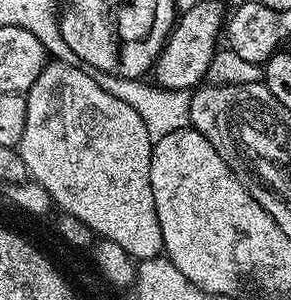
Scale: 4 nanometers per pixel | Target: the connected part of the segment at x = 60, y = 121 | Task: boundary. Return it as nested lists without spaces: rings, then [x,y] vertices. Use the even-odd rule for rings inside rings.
[[[61,62],[47,63],[40,78],[36,78],[36,82],[30,87],[29,92],[25,93],[25,97],[26,129],[18,143],[17,152],[24,160],[24,165],[29,172],[29,179],[42,187],[50,195],[51,201],[55,205],[59,204],[58,208],[61,211],[68,215],[75,215],[101,239],[116,242],[116,246],[123,248],[127,254],[134,257],[135,261],[150,260],[153,256],[163,255],[162,231],[160,222],[156,218],[156,202],[152,198],[152,182],[150,181],[150,159],[154,146],[148,134],[148,126],[144,126],[144,118],[140,118],[140,114],[136,114],[136,110],[132,110],[132,106],[128,106],[128,102],[120,102],[120,98],[108,94],[108,90],[100,90],[100,86],[96,86],[96,82],[92,82],[92,78],[88,78],[88,74],[84,74],[84,70],[80,70],[78,66],[68,66]]]

